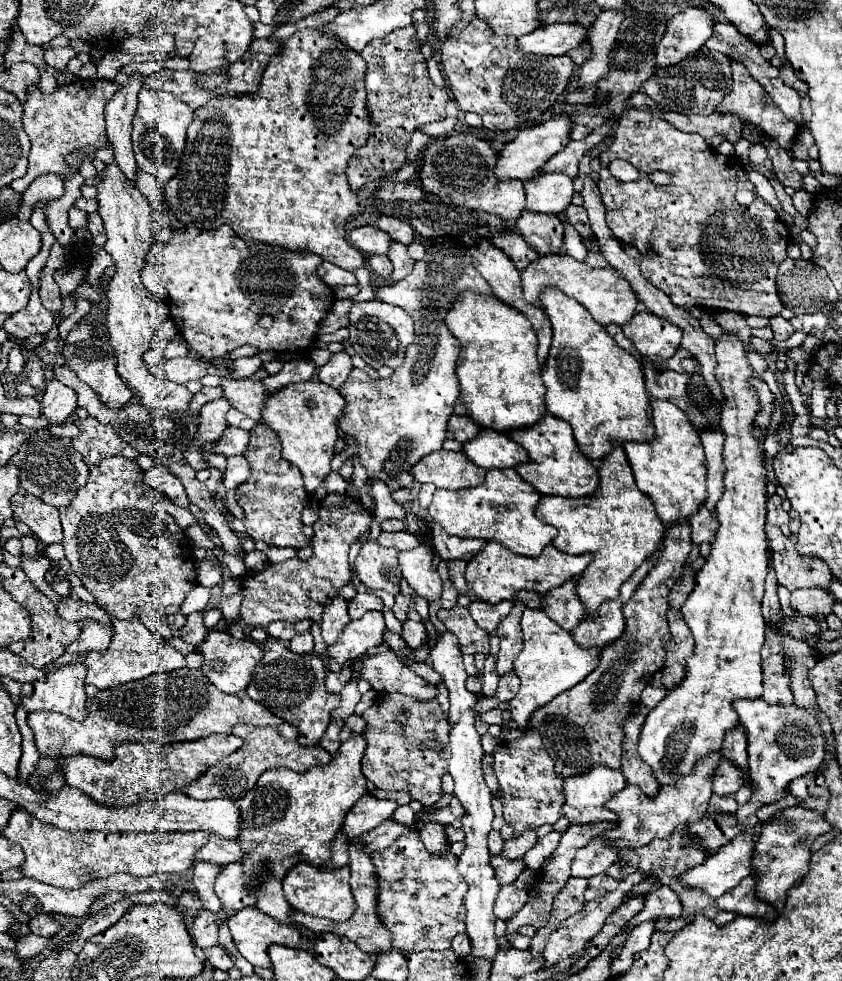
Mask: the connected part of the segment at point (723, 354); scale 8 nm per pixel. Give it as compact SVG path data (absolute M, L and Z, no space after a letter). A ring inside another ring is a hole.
M722 332L716 340L716 358L718 366L714 370L716 380L720 382L724 404L720 406L720 426L726 434L724 442L724 494L716 504L716 516L720 528L712 542L712 552L706 564L696 574L696 586L682 604L680 612L694 636L694 656L686 662L686 674L682 684L668 690L668 694L650 710L642 726L638 754L654 770L658 784L672 784L674 778L686 776L692 772L694 764L710 754L718 752L724 740L724 734L738 724L738 714L732 708L736 698L760 698L762 696L762 666L760 666L760 648L764 644L764 618L762 618L762 596L764 580L770 568L768 562L768 540L764 534L766 524L766 458L760 448L760 440L754 436L754 418L760 410L756 388L750 384L754 378L752 366L746 358L744 342L730 332Z

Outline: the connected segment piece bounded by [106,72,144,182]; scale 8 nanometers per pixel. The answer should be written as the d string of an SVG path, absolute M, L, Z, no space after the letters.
M134 72L130 74L128 84L122 86L122 90L116 92L114 98L106 104L106 130L108 140L114 148L114 160L118 166L122 166L122 172L134 182L136 180L136 160L132 152L132 140L130 140L130 118L136 112L138 106L138 92L142 88L144 76Z

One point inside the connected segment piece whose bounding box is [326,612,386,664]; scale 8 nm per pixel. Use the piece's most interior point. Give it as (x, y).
(358, 636)

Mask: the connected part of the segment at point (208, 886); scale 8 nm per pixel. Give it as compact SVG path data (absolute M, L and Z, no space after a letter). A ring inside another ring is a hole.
M196 862L194 866L194 876L192 876L192 882L196 884L198 888L198 896L202 900L202 908L206 910L214 910L218 912L218 908L222 908L220 900L214 898L214 880L216 876L220 874L222 866L220 864L212 864L212 862Z

